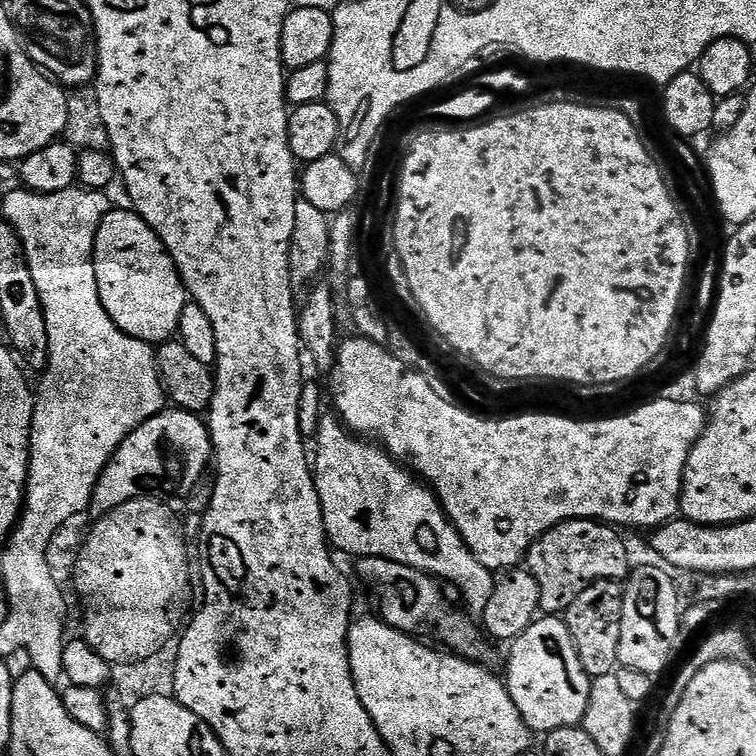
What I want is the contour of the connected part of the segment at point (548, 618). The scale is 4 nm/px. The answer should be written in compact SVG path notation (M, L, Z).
M556 614L541 615L511 641L510 648L506 687L529 729L536 734L547 734L559 728L577 727L586 714L592 680L582 670L582 662L578 662L567 623Z

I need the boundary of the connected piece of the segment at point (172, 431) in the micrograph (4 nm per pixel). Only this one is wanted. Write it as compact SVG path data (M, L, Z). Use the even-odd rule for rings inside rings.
M175 406L169 407L154 418L142 422L142 426L135 428L124 439L122 446L118 446L118 450L112 455L112 461L104 467L98 478L96 489L92 495L91 511L96 514L109 512L126 502L137 499L141 493L160 494L156 492L164 491L166 494L164 496L168 498L178 495L179 492L191 493L197 487L195 484L203 478L204 471L207 468L209 471L213 460L212 436L208 433L207 423L197 413L183 412L181 408Z

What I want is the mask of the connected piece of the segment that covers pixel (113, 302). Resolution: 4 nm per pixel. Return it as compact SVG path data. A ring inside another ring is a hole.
M113 210L105 214L98 226L96 245L94 246L94 270L98 278L98 294L102 298L102 306L106 306L106 314L126 334L135 340L145 340L153 346L159 346L175 337L180 327L182 310L190 302L179 270L172 256L164 248L164 243L154 234L154 230L135 211L119 212Z

